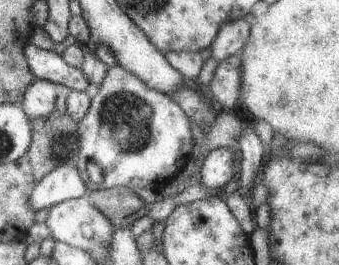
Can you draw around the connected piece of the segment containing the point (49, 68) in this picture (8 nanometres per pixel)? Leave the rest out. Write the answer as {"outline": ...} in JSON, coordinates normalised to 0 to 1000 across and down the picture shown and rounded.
{"outline":[[[83,158],[71,204],[109,298],[180,317],[230,347],[251,347],[263,328],[265,313],[239,260],[209,253],[183,208],[156,189],[130,189]]]}

